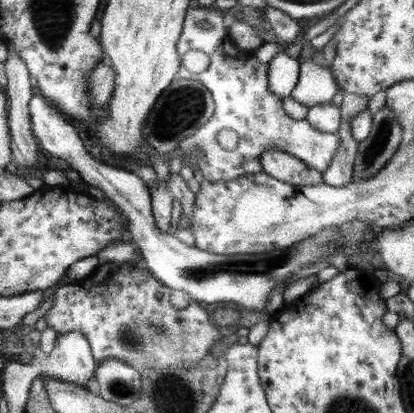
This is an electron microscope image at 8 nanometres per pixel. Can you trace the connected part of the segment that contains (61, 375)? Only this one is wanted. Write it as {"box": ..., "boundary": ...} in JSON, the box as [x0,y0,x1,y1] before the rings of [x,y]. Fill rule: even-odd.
{"box":[28,332,98,388],"boundary":[[[66,332],[58,335],[54,348],[45,355],[36,348],[35,355],[28,365],[30,377],[44,374],[60,382],[72,383],[85,388],[93,387],[98,364],[92,355],[89,341],[79,332]],[[38,359],[49,359],[38,361]]]}

